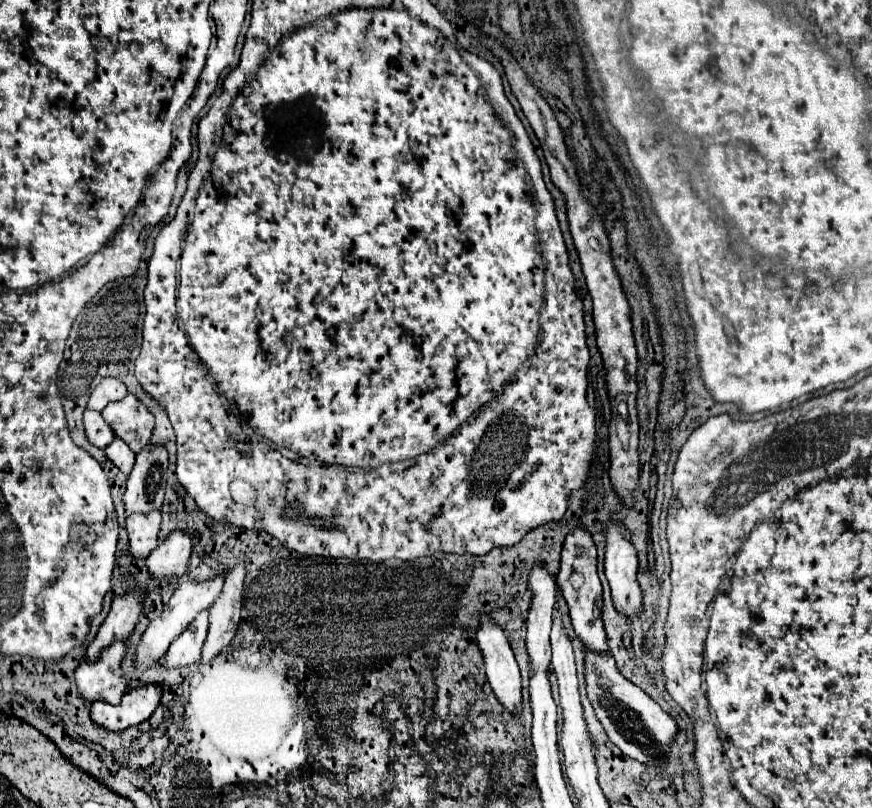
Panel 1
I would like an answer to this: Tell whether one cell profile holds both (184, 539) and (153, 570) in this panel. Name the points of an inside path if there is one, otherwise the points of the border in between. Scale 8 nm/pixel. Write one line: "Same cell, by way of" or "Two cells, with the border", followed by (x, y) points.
Same cell, by way of (162, 561)

